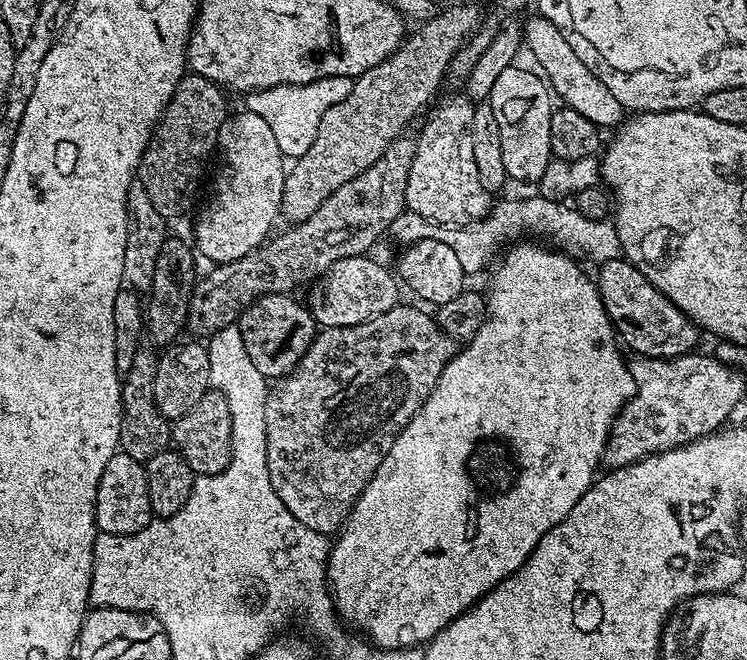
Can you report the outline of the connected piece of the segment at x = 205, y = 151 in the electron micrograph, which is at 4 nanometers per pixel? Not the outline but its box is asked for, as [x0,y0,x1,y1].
[138,74,230,218]

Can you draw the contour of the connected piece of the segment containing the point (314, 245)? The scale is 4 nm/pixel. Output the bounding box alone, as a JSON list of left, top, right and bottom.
[187,134,416,338]

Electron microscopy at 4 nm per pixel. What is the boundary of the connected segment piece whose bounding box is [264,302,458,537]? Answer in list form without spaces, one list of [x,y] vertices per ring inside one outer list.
[[[398,302],[393,308],[386,310],[386,314],[378,314],[358,326],[325,328],[317,331],[315,340],[309,346],[308,352],[301,358],[300,364],[293,367],[291,373],[277,379],[271,385],[264,403],[266,406],[266,458],[270,470],[270,482],[278,494],[278,498],[282,498],[286,510],[290,510],[290,514],[294,514],[294,518],[298,518],[298,522],[302,522],[302,526],[315,532],[321,532],[323,536],[331,537],[343,528],[345,520],[352,512],[352,505],[360,497],[362,490],[366,490],[366,486],[370,482],[370,478],[374,478],[378,466],[382,466],[382,458],[386,458],[390,446],[394,446],[400,431],[411,422],[414,414],[426,402],[428,395],[435,390],[442,370],[458,351],[452,337],[446,335],[436,325],[436,317],[431,311],[423,312],[422,309],[415,308],[412,304],[404,303]]]

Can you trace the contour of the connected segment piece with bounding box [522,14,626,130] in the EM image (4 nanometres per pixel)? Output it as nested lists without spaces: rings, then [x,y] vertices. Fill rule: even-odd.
[[[533,14],[528,21],[524,20],[522,25],[523,47],[536,59],[535,67],[542,73],[549,89],[558,97],[559,103],[563,107],[578,110],[578,114],[586,114],[586,118],[600,125],[601,129],[615,129],[625,119],[625,108],[614,94],[610,94],[610,90],[606,90],[606,86],[602,86],[602,82],[598,82],[593,72],[586,70],[582,58],[574,54],[574,46],[566,42],[562,30],[558,30],[554,22],[539,14]]]

